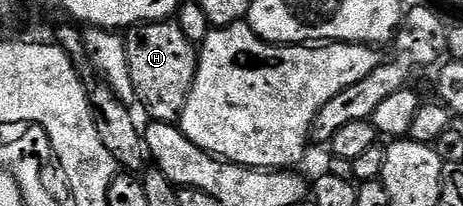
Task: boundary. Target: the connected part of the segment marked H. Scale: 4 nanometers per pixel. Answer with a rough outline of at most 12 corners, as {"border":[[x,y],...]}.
{"border":[[168,18],[125,36],[134,99],[178,121],[197,45]]}

